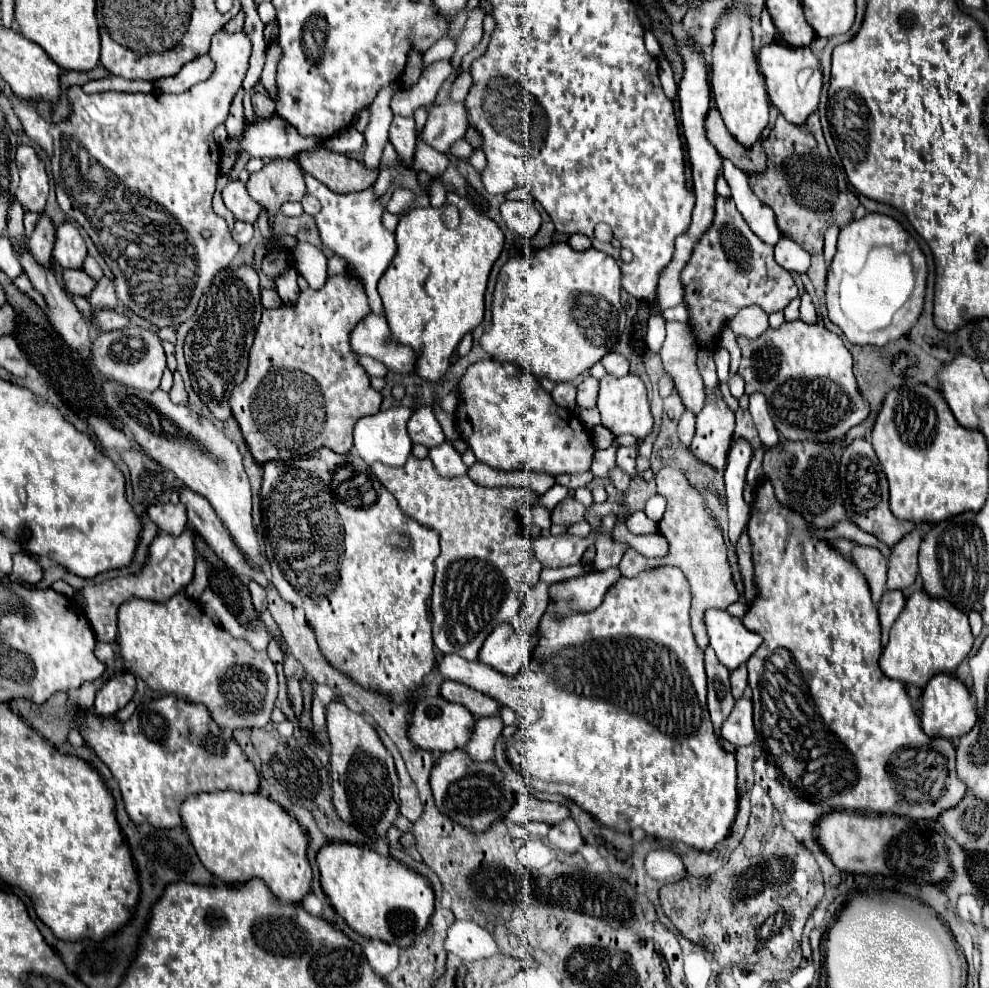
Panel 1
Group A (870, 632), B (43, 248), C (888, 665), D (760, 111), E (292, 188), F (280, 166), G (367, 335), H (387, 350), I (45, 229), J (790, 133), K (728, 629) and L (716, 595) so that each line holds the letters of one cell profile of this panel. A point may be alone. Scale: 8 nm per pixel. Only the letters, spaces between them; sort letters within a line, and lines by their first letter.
A
B I
C
D
E F
G H
J
K
L

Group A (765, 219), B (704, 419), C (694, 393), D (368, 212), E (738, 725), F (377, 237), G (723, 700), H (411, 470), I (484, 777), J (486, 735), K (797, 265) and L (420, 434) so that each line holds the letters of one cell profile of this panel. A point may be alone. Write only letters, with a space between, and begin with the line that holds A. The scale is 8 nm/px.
A
B
C
D F
E
G
H
I
J
K
L

